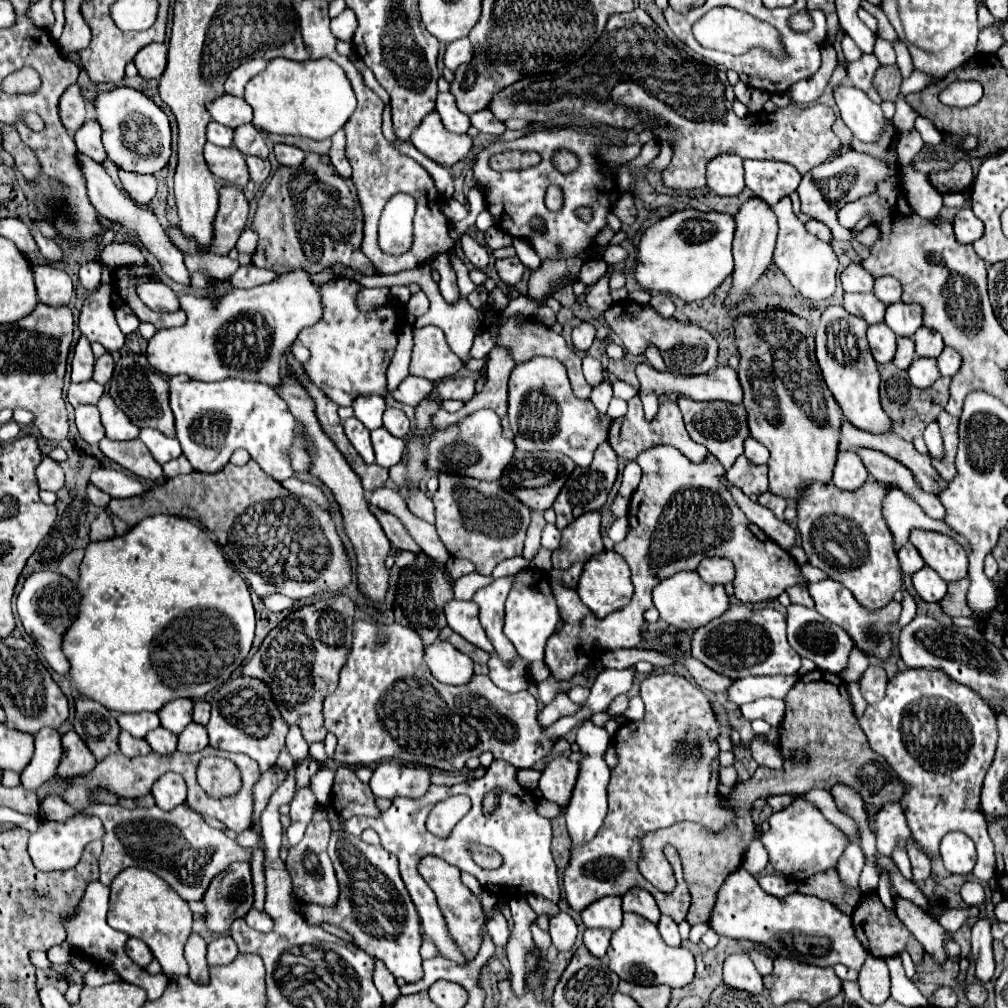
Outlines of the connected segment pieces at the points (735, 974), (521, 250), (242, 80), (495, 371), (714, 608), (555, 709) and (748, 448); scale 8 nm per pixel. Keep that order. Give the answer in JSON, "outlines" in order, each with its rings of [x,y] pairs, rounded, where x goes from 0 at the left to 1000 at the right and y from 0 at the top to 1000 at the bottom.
{"outlines":[[[[740,944],[726,946],[718,952],[718,978],[744,986],[756,986],[756,968]]],[[[510,236],[508,244],[512,246],[512,254],[522,262],[522,266],[532,268],[536,264],[536,254],[524,244],[524,240],[520,236]]],[[[252,58],[252,60],[242,62],[238,67],[234,67],[234,69],[226,75],[226,79],[224,79],[224,83],[222,83],[222,89],[224,89],[226,93],[230,93],[230,95],[242,95],[242,85],[244,85],[244,81],[246,81],[250,75],[254,75],[256,71],[260,71],[262,67],[264,67],[264,62],[262,62],[260,58]]],[[[490,345],[484,351],[482,383],[480,383],[480,387],[474,389],[468,397],[464,397],[450,411],[446,411],[446,409],[442,409],[442,407],[437,405],[437,409],[435,409],[433,417],[431,417],[431,425],[433,427],[442,427],[446,423],[452,423],[452,421],[456,421],[456,417],[460,417],[462,413],[466,413],[468,409],[474,409],[478,405],[490,407],[496,415],[502,413],[502,405],[504,405],[502,385],[504,385],[504,375],[506,375],[508,365],[510,365],[510,357],[506,355],[504,347]]],[[[673,567],[671,571],[657,575],[649,583],[647,591],[649,591],[649,601],[655,607],[655,613],[661,619],[671,621],[673,625],[690,625],[694,621],[700,621],[702,617],[714,613],[724,601],[724,593],[718,587],[718,581],[700,579],[698,575],[694,575],[690,567]]],[[[554,687],[552,690],[550,690],[550,694],[542,700],[542,702],[538,702],[536,706],[534,706],[534,718],[538,720],[546,720],[548,716],[552,716],[552,714],[556,714],[556,712],[560,712],[560,710],[569,710],[573,704],[575,704],[577,700],[573,700],[573,698],[569,698],[565,692],[563,692],[563,688],[562,687]]],[[[742,433],[738,437],[738,452],[748,460],[760,460],[762,458],[762,444],[756,442],[752,437]]]]}

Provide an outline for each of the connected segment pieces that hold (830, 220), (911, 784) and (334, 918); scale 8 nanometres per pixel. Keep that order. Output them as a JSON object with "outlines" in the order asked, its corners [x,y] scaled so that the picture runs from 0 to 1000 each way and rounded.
{"outlines":[[[[843,149],[839,153],[827,155],[796,175],[794,185],[792,185],[792,192],[794,192],[794,200],[796,200],[794,208],[798,212],[802,212],[804,216],[819,222],[829,238],[843,238],[843,228],[835,226],[831,220],[833,206],[853,194],[867,190],[869,183],[875,181],[879,177],[879,173],[881,173],[881,165],[861,153]]],[[[901,663],[897,667],[891,667],[885,675],[881,675],[879,690],[873,696],[861,700],[851,716],[857,728],[861,730],[863,742],[881,756],[881,760],[889,766],[891,774],[895,776],[897,790],[893,792],[893,800],[897,802],[897,810],[905,825],[905,831],[915,839],[917,847],[923,851],[931,851],[931,839],[937,827],[944,823],[956,825],[968,837],[969,855],[964,866],[972,877],[980,877],[986,869],[986,837],[978,823],[978,812],[968,802],[972,798],[976,770],[986,754],[990,738],[990,720],[984,702],[968,687],[964,687],[964,683],[944,675],[935,665]]],[[[331,823],[325,835],[325,849],[329,851],[335,877],[337,877],[337,891],[331,899],[315,899],[315,897],[302,897],[302,913],[308,919],[319,919],[329,917],[339,921],[343,927],[349,929],[351,937],[367,946],[369,950],[375,950],[383,956],[383,960],[395,970],[401,970],[403,974],[413,974],[419,970],[419,950],[417,950],[417,937],[419,937],[419,925],[417,925],[417,909],[411,901],[411,895],[397,871],[395,865],[395,853],[391,847],[383,845],[379,839],[367,839],[359,835],[359,831],[349,829],[343,823]]]]}

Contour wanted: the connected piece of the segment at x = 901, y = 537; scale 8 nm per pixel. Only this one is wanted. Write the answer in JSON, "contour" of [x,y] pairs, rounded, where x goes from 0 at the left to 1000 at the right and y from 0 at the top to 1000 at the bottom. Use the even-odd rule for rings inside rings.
{"contour":[[[885,484],[885,488],[881,488],[881,492],[877,494],[877,498],[875,498],[875,512],[877,512],[877,516],[879,516],[879,520],[881,520],[883,528],[885,528],[887,546],[889,548],[891,548],[891,544],[895,544],[901,538],[901,532],[903,532],[905,524],[938,528],[940,532],[948,534],[960,546],[958,536],[948,532],[937,520],[937,516],[925,516],[925,514],[917,512],[915,504],[907,496],[903,496],[901,492],[897,492],[897,488],[893,488],[891,484]]]}

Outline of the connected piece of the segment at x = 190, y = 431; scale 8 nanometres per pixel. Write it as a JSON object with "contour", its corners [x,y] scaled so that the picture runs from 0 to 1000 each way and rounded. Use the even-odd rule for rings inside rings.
{"contour":[[[171,373],[169,403],[175,415],[175,435],[192,466],[216,468],[226,460],[232,446],[242,444],[272,476],[280,478],[292,472],[284,446],[292,438],[294,417],[270,383],[234,375],[206,381],[188,377],[187,373]]]}

